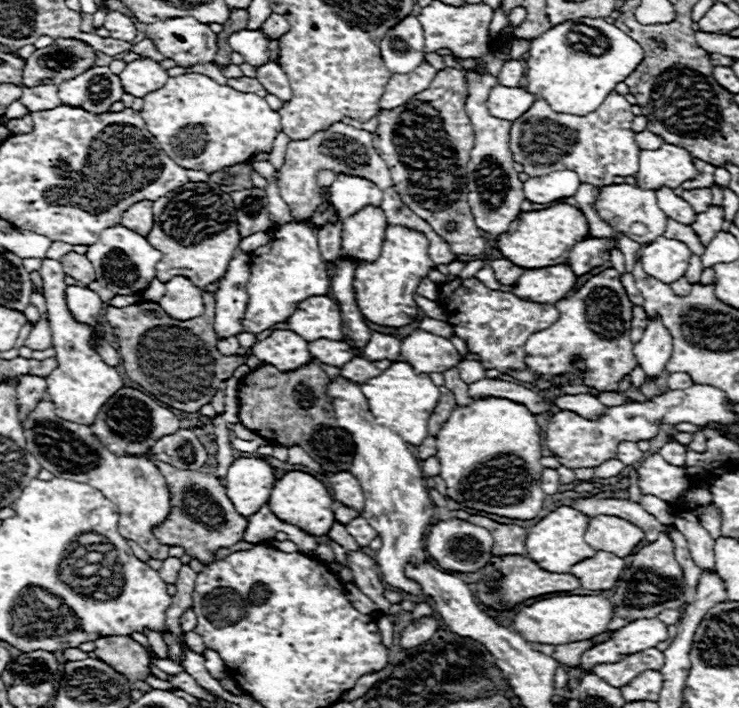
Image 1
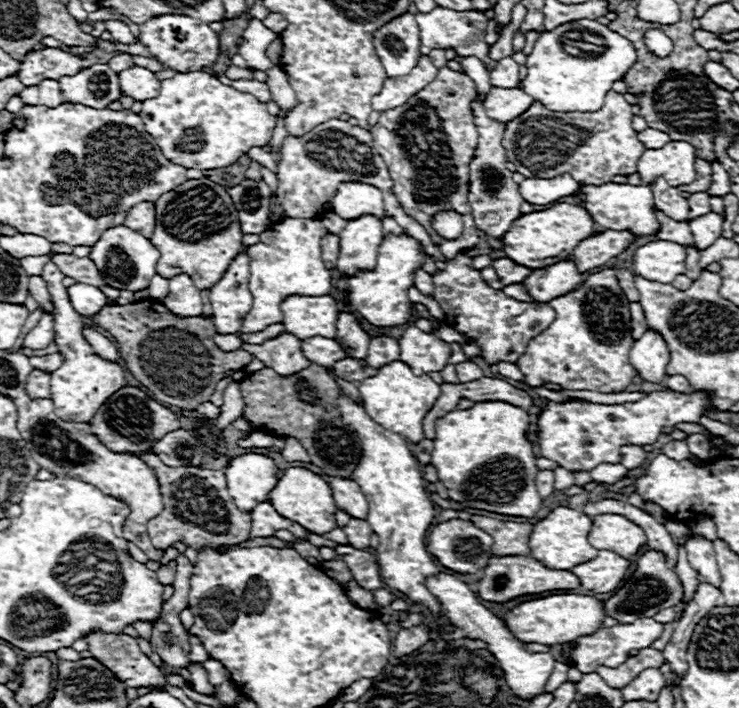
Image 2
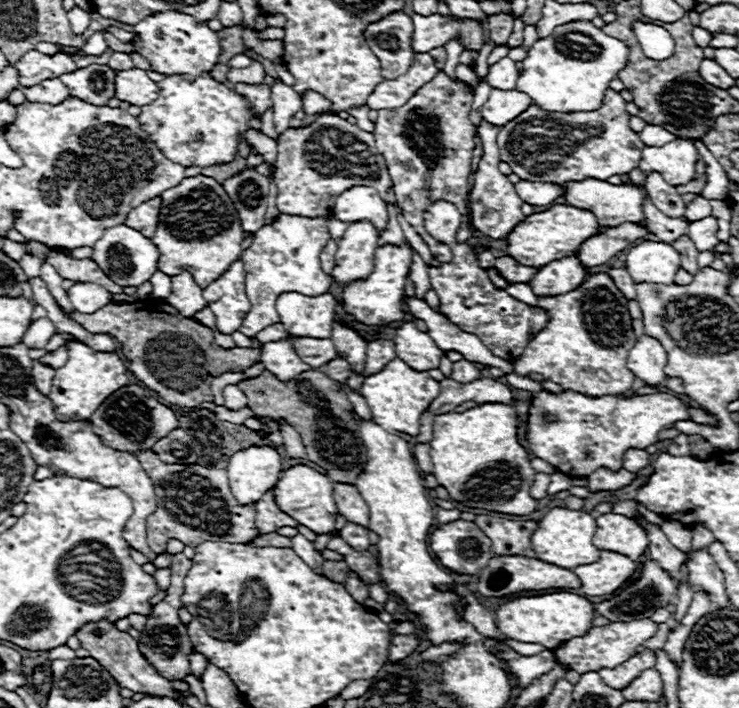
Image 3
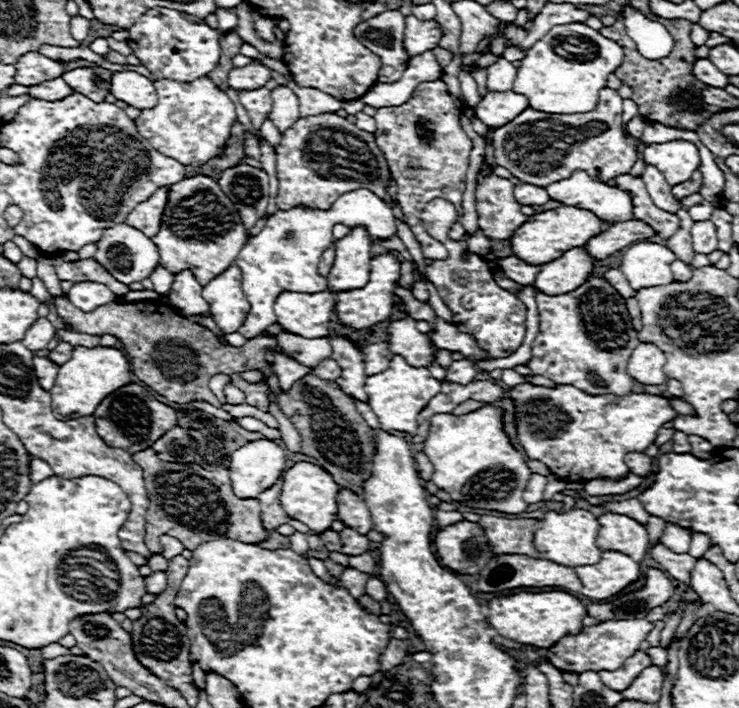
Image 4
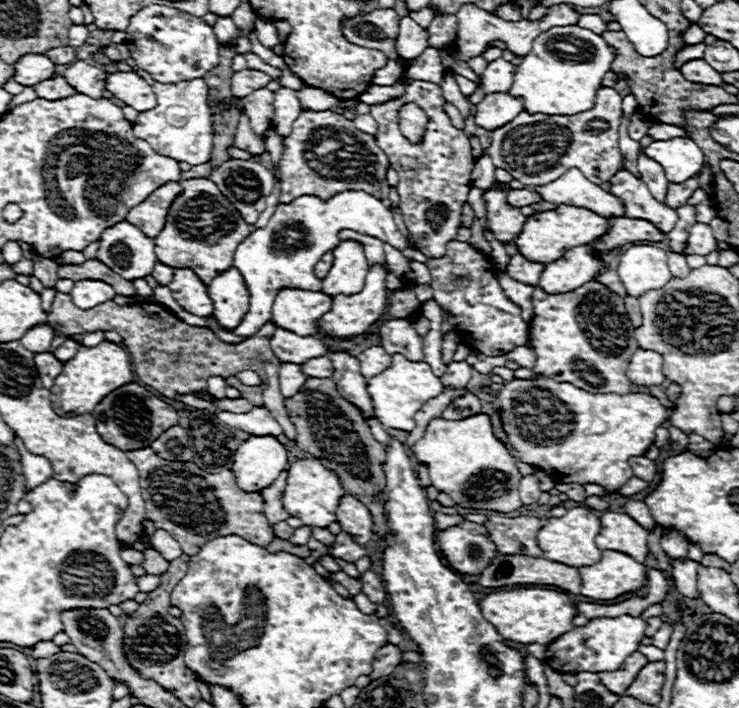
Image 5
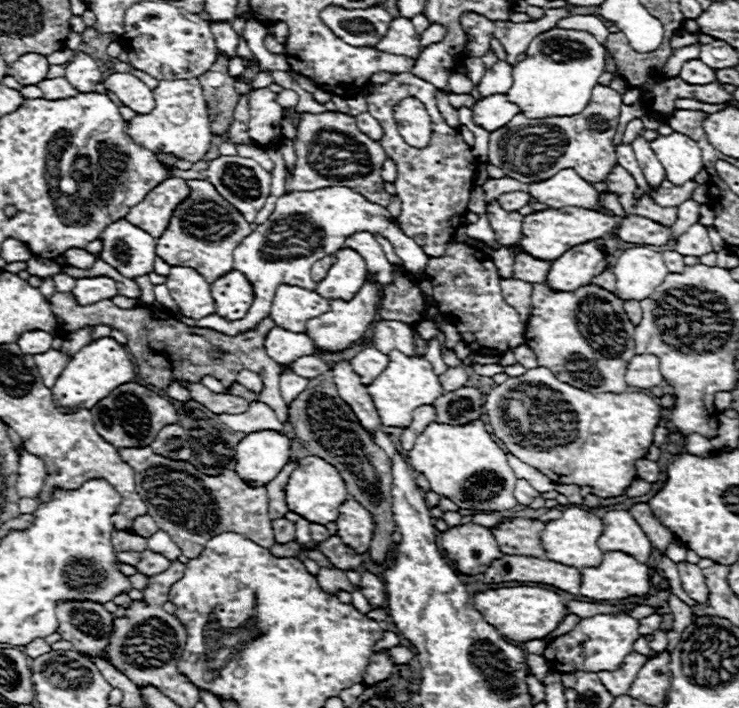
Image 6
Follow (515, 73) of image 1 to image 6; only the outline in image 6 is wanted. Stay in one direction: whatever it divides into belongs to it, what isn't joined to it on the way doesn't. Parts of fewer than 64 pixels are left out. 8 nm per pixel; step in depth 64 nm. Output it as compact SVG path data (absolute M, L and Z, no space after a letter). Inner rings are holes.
M498 60L480 80L478 92L482 98L490 94L504 94L512 86L512 66L504 60Z

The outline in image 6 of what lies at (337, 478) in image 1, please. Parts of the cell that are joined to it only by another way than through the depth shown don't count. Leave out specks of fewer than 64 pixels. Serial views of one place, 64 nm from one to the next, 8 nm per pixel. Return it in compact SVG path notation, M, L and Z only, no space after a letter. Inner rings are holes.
M352 498L346 500L338 508L336 528L338 528L338 536L348 548L352 548L356 554L368 552L374 524L370 512L364 506L354 502Z

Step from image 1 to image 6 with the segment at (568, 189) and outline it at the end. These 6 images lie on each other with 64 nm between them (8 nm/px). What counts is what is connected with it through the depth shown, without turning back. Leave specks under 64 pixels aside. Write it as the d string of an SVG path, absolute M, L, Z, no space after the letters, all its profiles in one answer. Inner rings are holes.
M508 192L508 194L502 194L498 196L498 204L500 208L504 208L506 212L516 212L520 210L522 206L526 206L530 200L530 194L526 192Z

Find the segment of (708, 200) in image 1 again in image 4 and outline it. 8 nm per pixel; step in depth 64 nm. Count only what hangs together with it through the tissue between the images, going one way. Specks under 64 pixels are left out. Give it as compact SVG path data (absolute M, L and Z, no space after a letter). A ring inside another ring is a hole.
M702 200L700 204L696 204L696 206L688 208L688 210L690 210L690 216L694 220L708 220L712 216L712 212L714 212L714 206L708 200Z

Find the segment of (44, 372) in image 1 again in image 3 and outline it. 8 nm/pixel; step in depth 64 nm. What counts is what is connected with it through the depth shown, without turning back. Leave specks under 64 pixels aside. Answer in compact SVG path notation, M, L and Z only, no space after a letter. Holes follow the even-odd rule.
M60 346L58 350L48 352L46 356L42 356L42 358L40 358L40 362L46 362L48 366L54 366L54 368L64 366L64 364L66 364L66 360L68 360L68 348L66 348L66 346Z

